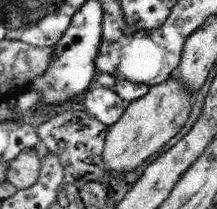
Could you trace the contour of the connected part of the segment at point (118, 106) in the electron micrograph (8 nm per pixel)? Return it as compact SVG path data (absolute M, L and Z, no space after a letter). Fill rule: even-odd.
M93 84L84 91L83 105L85 111L109 127L121 117L125 106L123 100L112 90L98 84Z

